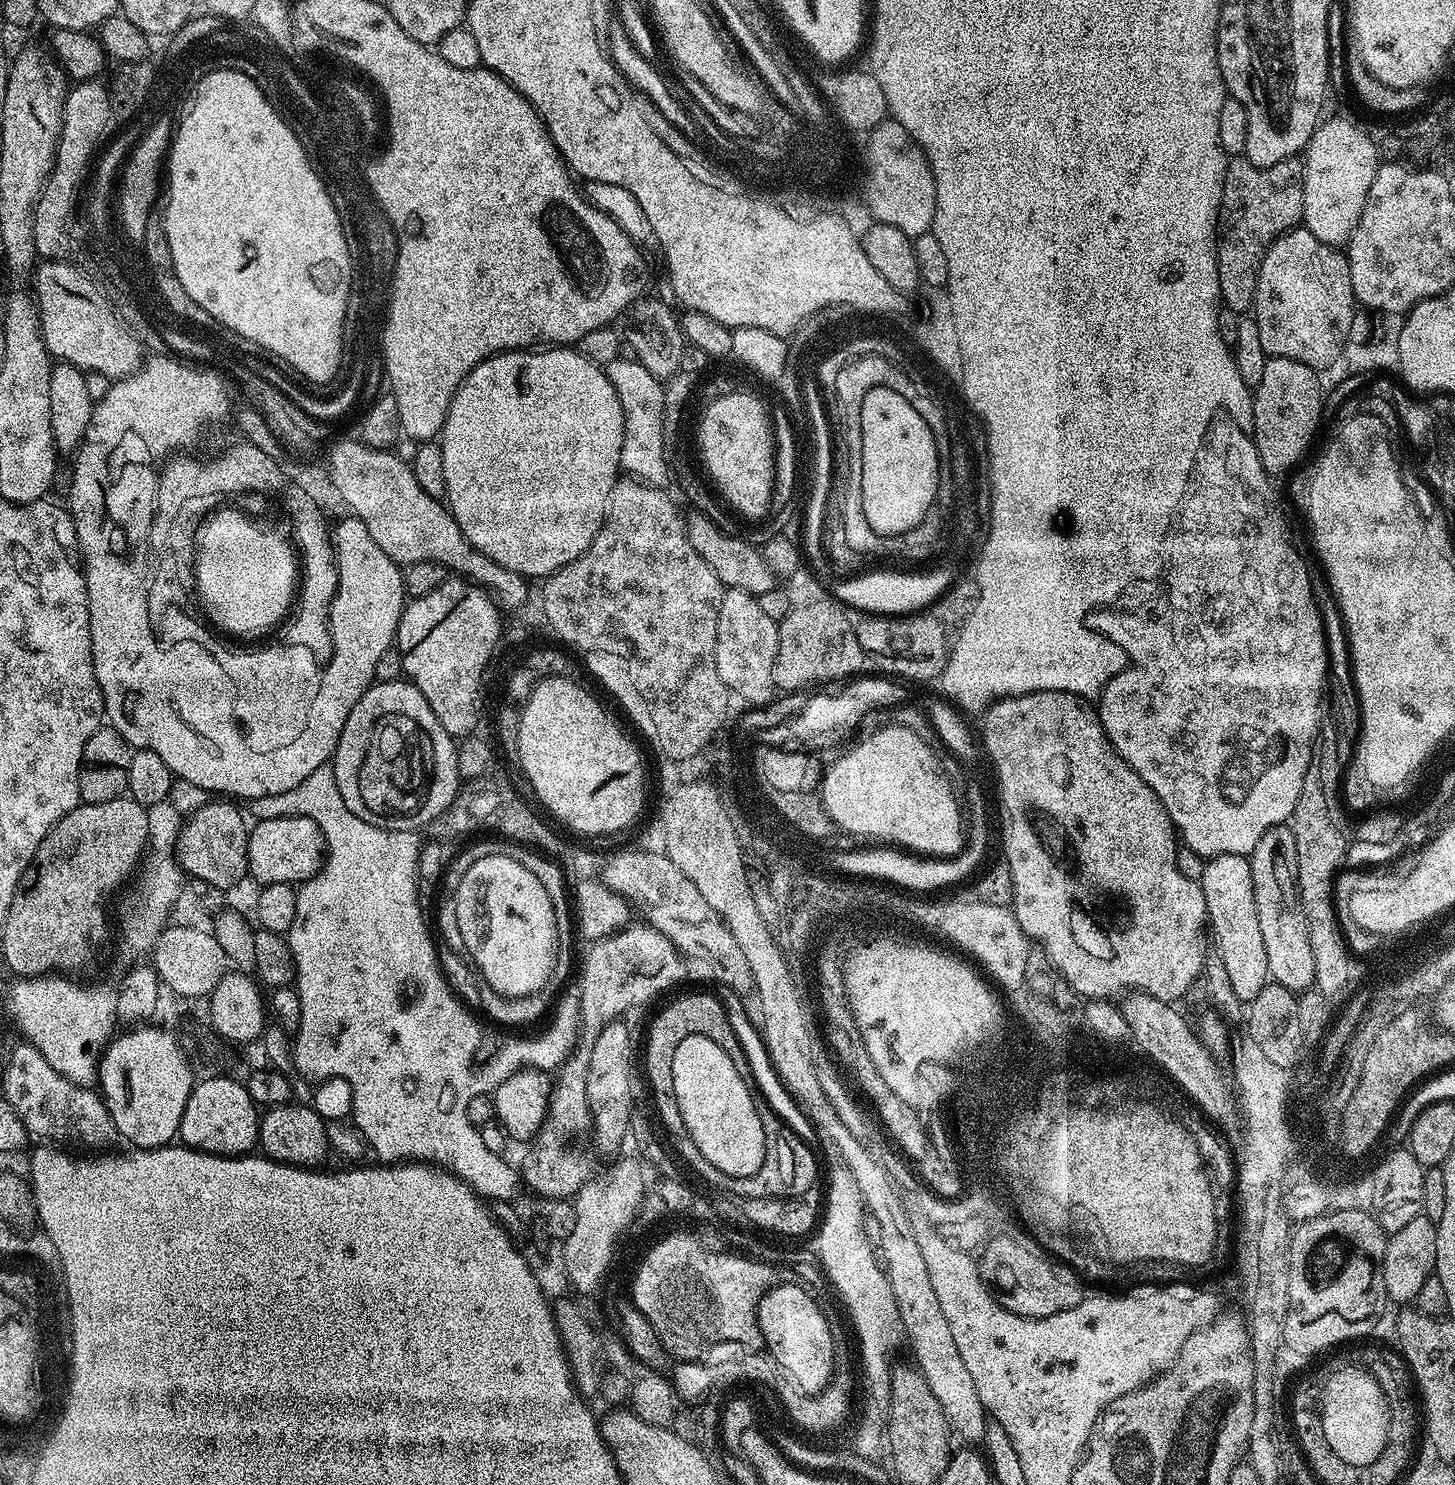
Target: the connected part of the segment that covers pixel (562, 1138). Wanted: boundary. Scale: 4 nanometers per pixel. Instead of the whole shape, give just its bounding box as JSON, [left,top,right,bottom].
[522,922,685,1201]

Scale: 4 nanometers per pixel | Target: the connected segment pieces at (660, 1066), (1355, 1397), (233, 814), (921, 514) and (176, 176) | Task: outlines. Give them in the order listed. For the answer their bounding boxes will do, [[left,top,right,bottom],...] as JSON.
[[646,992,753,1083],[1322,1371,1385,1466],[174,798,249,889],[859,385,939,537],[163,68,352,383]]

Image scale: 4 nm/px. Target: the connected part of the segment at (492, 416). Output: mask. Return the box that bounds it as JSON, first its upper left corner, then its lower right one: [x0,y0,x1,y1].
[438,346,624,578]

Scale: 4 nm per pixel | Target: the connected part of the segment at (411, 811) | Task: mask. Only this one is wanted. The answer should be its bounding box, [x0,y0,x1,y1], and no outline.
[330,678,462,832]

